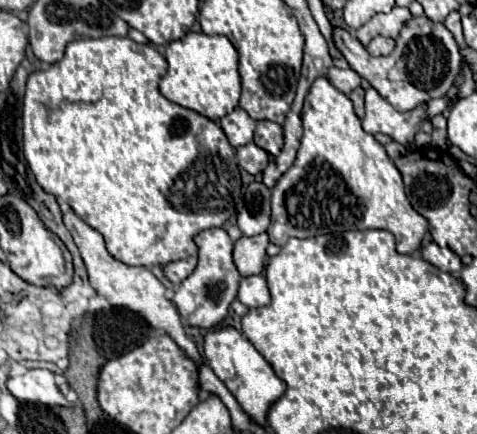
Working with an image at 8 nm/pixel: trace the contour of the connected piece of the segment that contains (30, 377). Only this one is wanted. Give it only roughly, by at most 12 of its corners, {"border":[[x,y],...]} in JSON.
{"border":[[28,369],[10,375],[6,387],[18,401],[70,405],[54,373]]}

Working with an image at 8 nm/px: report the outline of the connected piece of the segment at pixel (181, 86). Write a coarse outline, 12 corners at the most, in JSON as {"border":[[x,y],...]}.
{"border":[[224,35],[168,43],[160,93],[212,121],[238,107]]}

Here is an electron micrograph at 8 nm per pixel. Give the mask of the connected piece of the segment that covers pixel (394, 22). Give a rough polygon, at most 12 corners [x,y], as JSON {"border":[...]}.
{"border":[[394,7],[388,15],[378,13],[360,29],[354,39],[366,47],[374,37],[398,37],[412,15]]}

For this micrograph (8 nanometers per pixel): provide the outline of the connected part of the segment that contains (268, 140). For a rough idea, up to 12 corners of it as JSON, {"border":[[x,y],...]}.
{"border":[[258,121],[254,143],[276,157],[284,131],[274,121]]}

